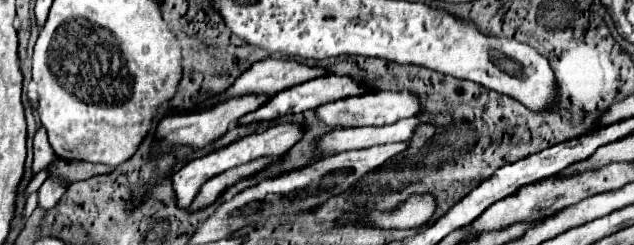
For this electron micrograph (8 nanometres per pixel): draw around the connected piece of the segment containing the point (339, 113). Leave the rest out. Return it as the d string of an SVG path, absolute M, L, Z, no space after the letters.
M375 90L361 96L349 96L337 102L329 102L325 106L319 106L315 110L317 118L323 120L329 126L343 126L343 128L355 128L355 126L385 126L393 124L399 118L409 118L419 114L419 96L411 90Z

